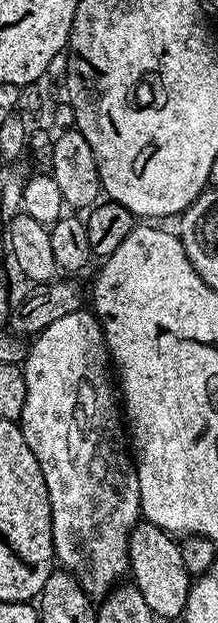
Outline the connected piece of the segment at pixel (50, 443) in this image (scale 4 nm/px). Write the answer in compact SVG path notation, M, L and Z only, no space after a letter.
M82 308L71 312L71 316L55 320L55 324L32 339L23 369L27 400L23 404L19 425L31 452L39 460L39 468L47 484L56 561L73 574L90 596L104 596L130 573L129 534L141 518L141 497L137 467L127 449L123 414L111 377L111 359L105 346L105 333L96 314Z

